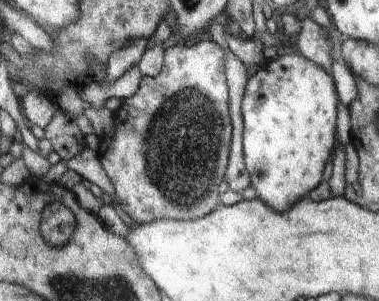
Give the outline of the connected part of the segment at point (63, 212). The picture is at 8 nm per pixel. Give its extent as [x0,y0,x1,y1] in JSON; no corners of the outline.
[42,202,78,247]

